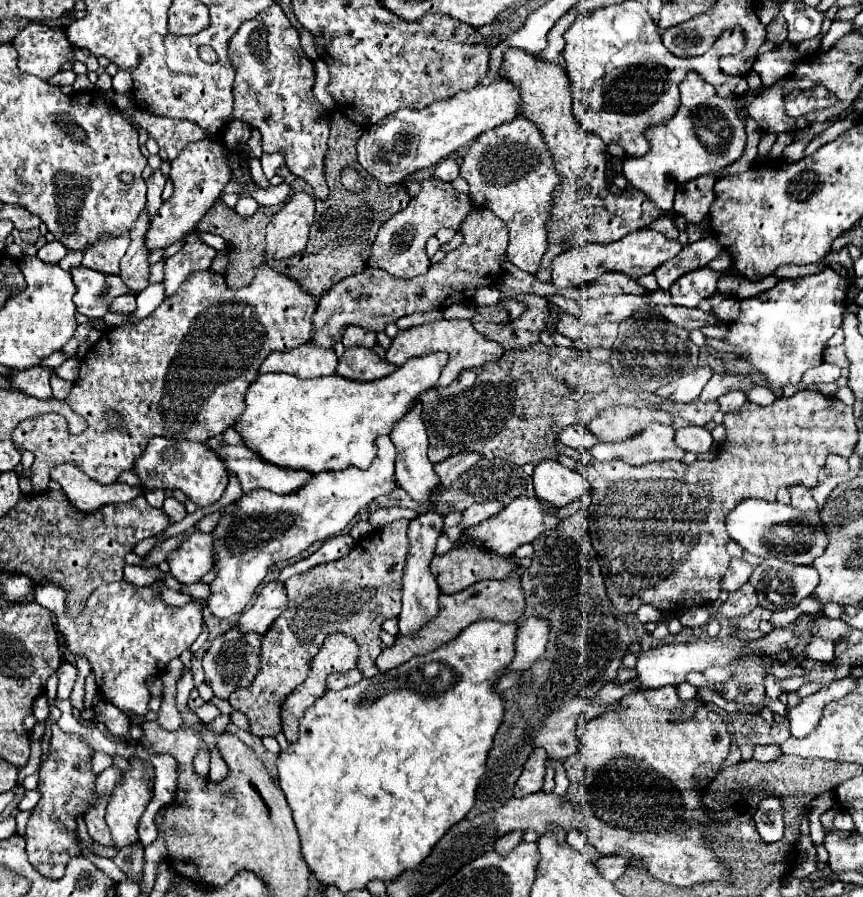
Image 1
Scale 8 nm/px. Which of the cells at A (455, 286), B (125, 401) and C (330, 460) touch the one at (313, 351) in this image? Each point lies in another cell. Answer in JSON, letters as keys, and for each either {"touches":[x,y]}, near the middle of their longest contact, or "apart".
{"A":{"touches":[320,346]},"B":{"touches":[280,351]},"C":{"touches":[297,374]}}

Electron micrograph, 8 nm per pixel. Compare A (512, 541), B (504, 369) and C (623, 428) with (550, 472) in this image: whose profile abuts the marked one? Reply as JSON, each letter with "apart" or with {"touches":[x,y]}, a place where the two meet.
{"A":{"touches":[545,501]},"B":{"touches":[552,458]},"C":"apart"}

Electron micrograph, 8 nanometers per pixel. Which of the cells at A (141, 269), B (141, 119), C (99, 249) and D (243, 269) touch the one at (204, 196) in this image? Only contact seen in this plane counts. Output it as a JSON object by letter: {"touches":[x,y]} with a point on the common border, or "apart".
{"A":{"touches":[146,234]},"B":{"touches":[185,146]},"C":"apart","D":{"touches":[205,213]}}

